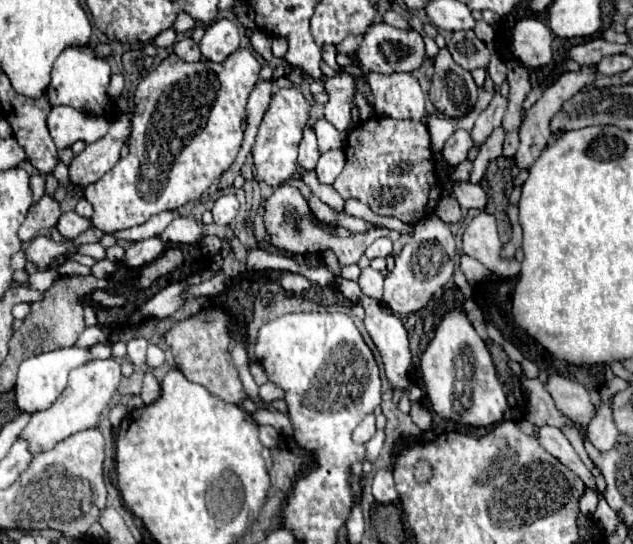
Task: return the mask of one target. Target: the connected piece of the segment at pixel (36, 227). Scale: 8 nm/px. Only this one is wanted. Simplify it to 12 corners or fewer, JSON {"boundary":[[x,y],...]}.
{"boundary":[[43,196],[31,206],[21,242],[31,242],[39,230],[55,226],[61,210],[55,198]]}

